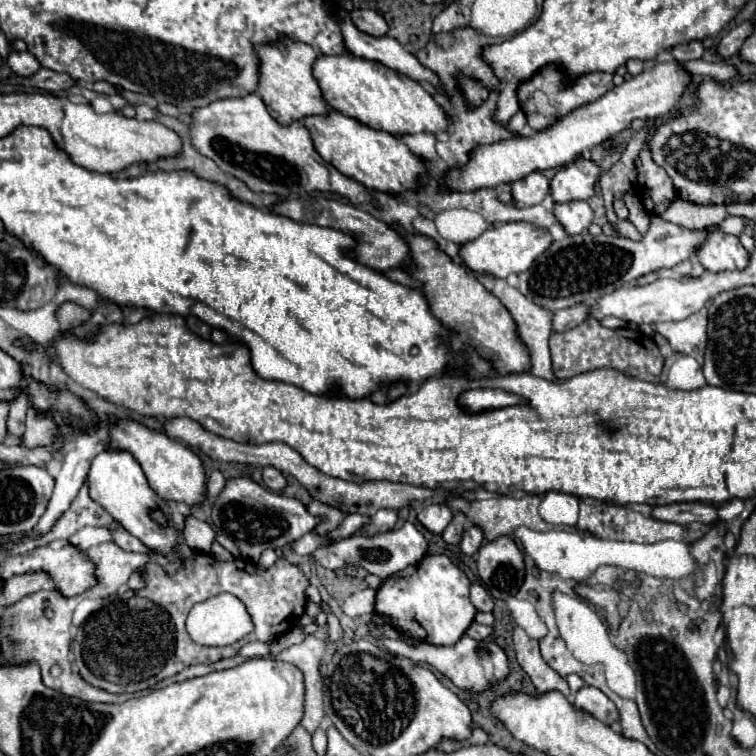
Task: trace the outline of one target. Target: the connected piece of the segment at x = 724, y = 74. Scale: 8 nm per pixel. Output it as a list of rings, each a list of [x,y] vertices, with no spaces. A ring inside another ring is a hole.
[[[690,60],[690,62],[680,62],[680,66],[692,74],[692,76],[702,76],[702,78],[716,78],[716,80],[732,80],[736,76],[736,70],[728,64],[722,62],[704,62],[704,60]]]

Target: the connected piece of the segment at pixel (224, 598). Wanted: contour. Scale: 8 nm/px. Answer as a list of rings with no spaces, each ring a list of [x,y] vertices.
[[[222,593],[218,598],[210,598],[210,608],[208,608],[208,615],[202,615],[202,612],[199,609],[200,615],[198,615],[198,609],[195,611],[196,617],[193,617],[193,620],[190,620],[190,615],[187,616],[186,620],[186,629],[190,638],[200,644],[200,646],[230,646],[238,640],[242,640],[244,636],[248,636],[252,632],[252,618],[248,616],[248,610],[244,608],[244,602],[236,596],[232,596],[230,593]]]

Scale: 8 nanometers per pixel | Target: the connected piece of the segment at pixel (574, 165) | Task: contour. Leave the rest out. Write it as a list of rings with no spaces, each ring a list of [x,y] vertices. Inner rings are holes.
[[[576,158],[560,168],[550,182],[550,198],[554,204],[566,204],[572,200],[588,200],[594,194],[600,168],[592,160]]]

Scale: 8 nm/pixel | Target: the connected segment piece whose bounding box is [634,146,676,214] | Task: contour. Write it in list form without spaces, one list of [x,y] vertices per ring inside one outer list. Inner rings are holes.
[[[646,146],[636,160],[636,170],[638,182],[634,186],[634,194],[642,198],[642,204],[650,214],[662,214],[676,198],[672,178],[652,162],[650,150]]]

